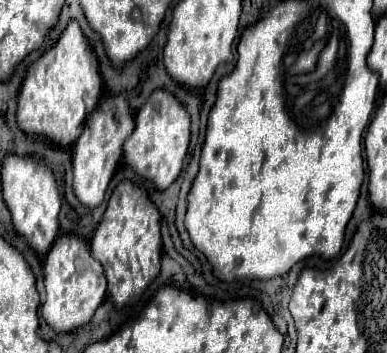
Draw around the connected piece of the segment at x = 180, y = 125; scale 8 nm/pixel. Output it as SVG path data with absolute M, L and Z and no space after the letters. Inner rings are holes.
M155 90L135 116L135 130L123 144L123 162L139 176L151 180L159 190L169 188L181 174L189 146L189 114L169 92Z

